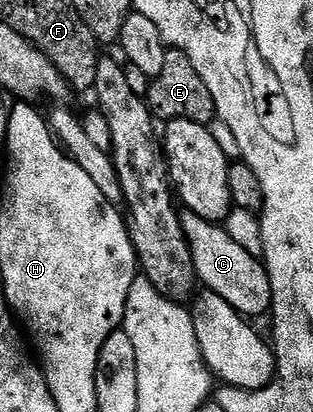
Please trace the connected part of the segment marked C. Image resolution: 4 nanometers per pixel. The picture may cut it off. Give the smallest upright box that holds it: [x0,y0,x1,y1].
[182,211,272,319]

